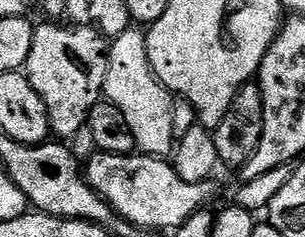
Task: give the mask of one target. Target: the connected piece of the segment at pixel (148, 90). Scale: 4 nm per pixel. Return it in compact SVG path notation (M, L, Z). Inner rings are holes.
M131 29L109 43L109 68L105 78L104 98L114 103L127 117L127 125L131 125L131 133L135 133L136 150L142 155L169 157L175 151L175 131L173 135L173 99L174 96L157 80L149 64L145 48L146 32L141 29Z

